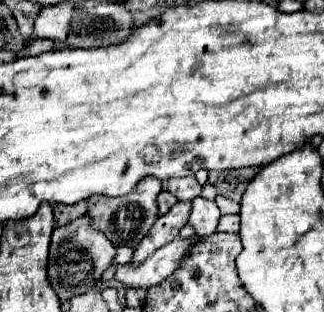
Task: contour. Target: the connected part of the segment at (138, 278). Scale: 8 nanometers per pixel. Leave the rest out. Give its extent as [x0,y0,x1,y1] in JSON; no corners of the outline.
[115,238,193,288]

